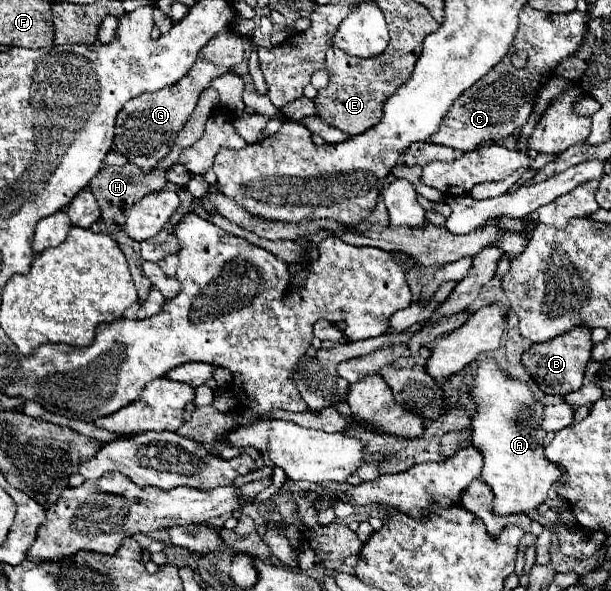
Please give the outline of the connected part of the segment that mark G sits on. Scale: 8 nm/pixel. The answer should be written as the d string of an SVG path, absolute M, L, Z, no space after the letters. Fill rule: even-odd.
M226 29L226 31L218 33L218 37L214 37L214 41L210 41L210 45L200 49L198 59L192 65L190 73L186 73L186 77L182 77L172 87L160 89L156 93L144 93L140 97L128 101L128 105L122 107L122 111L118 113L118 119L116 119L116 137L114 137L116 151L124 153L128 157L128 161L134 161L144 173L150 171L152 167L156 167L156 163L174 145L174 137L184 127L190 113L194 111L200 93L206 87L210 87L212 79L216 79L224 73L230 73L236 65L240 65L242 59L244 59L244 45L242 45L242 39L236 35L236 31Z

